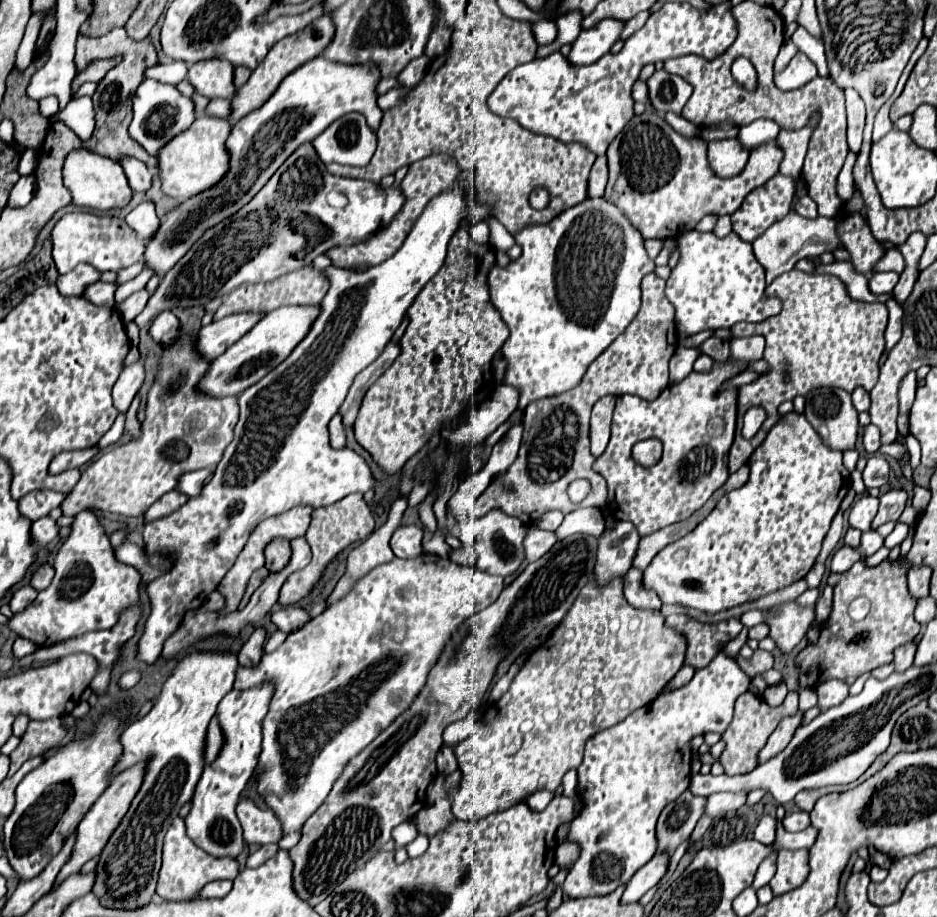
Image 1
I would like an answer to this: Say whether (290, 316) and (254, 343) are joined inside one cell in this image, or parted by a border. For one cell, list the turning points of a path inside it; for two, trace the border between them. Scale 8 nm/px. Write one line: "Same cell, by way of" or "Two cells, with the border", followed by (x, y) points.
Same cell, by way of (270, 327)

